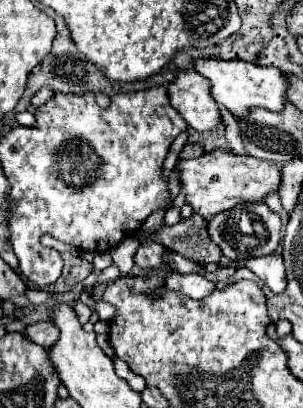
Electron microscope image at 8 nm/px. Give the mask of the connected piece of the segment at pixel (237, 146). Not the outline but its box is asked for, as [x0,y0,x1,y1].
[219,104,245,155]

